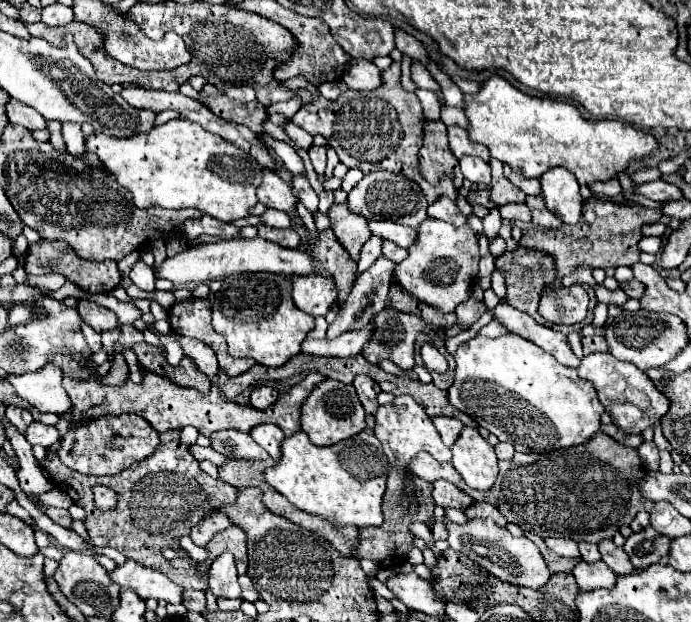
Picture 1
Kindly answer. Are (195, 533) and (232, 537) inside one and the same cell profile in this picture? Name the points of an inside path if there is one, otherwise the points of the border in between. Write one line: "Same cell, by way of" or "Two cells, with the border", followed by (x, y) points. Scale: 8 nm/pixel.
Two cells, with the border (206, 547), (208, 542), (218, 532), (226, 530), (226, 528), (233, 525)

